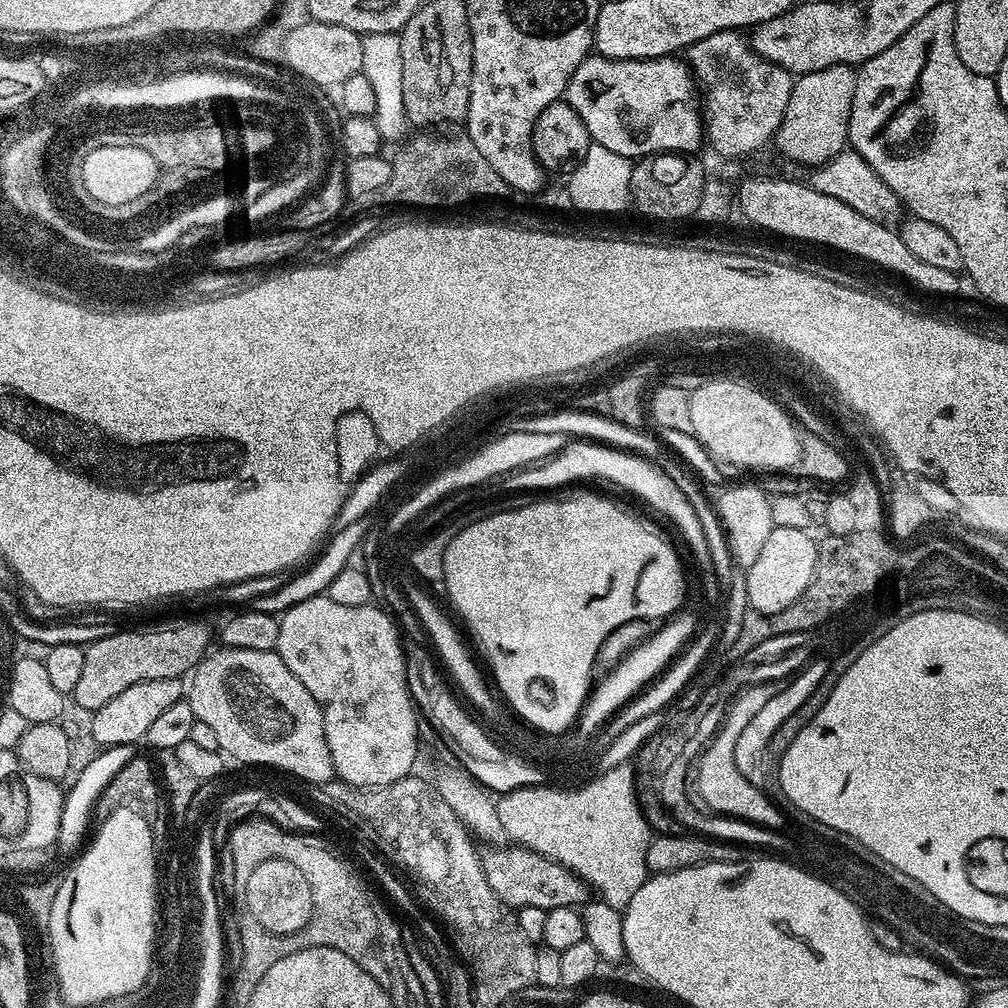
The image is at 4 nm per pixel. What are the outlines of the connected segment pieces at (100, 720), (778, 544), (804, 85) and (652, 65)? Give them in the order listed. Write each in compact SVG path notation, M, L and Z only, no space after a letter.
M177 677L158 678L157 680L139 680L134 686L127 690L122 690L115 698L110 698L106 706L102 706L97 712L91 713L92 736L100 743L100 746L111 746L113 744L135 745L136 740L140 740L149 735L156 727L158 718L168 716L171 708L176 703L181 703L185 695L185 685L180 685L181 681Z
M773 527L770 538L766 538L766 546L762 546L762 554L758 554L758 562L746 569L747 607L753 612L760 613L761 617L775 613L775 608L786 606L786 601L804 585L804 579L810 575L816 565L815 539L808 537L809 533L803 528L777 528Z
M846 64L796 76L786 114L774 137L774 148L796 164L811 166L827 164L839 152L845 151L855 85L856 72Z
M589 54L578 66L578 70L574 70L574 74L568 83L568 88L563 94L563 99L576 111L578 118L582 118L589 137L595 143L606 146L606 150L614 150L614 154L622 154L629 158L650 156L653 152L696 154L696 151L700 148L700 144L702 148L702 112L699 107L696 109L696 104L692 101L692 88L688 85L688 80L690 81L690 69L687 63L680 58L661 56L659 60L611 60L599 54Z

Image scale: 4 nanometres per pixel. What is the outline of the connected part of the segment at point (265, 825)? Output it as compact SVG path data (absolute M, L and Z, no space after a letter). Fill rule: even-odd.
M260 818L236 824L228 837L228 848L232 851L230 864L240 864L240 872L248 872L248 856L256 860L256 852L280 852L280 859L283 856L292 856L294 866L308 877L313 894L313 912L308 924L289 936L272 940L272 936L264 936L264 932L260 932L260 928L256 928L256 924L252 924L248 916L234 916L234 926L240 931L238 967L243 971L240 990L252 989L252 984L258 986L258 982L262 982L262 974L266 974L266 970L270 970L274 962L307 948L338 950L346 954L346 958L358 962L358 966L362 966L362 970L366 970L370 978L380 984L385 982L384 968L377 963L376 955L372 952L375 921L365 901L365 895L362 894L358 882L350 876L350 872L345 871L340 863L332 861L323 849L319 849L316 838L303 832L280 828L279 825ZM244 852L248 852L248 856L244 856Z

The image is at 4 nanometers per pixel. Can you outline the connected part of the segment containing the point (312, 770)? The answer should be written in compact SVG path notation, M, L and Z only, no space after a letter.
M221 647L220 652L213 651L205 655L196 665L192 676L192 688L187 689L186 704L192 707L192 716L206 722L214 729L218 742L227 745L236 754L236 762L243 764L265 764L268 768L281 768L300 780L309 780L316 786L327 785L333 779L332 758L328 743L322 710L318 702L298 682L294 670L282 662L280 653L273 650L246 650L245 648Z

